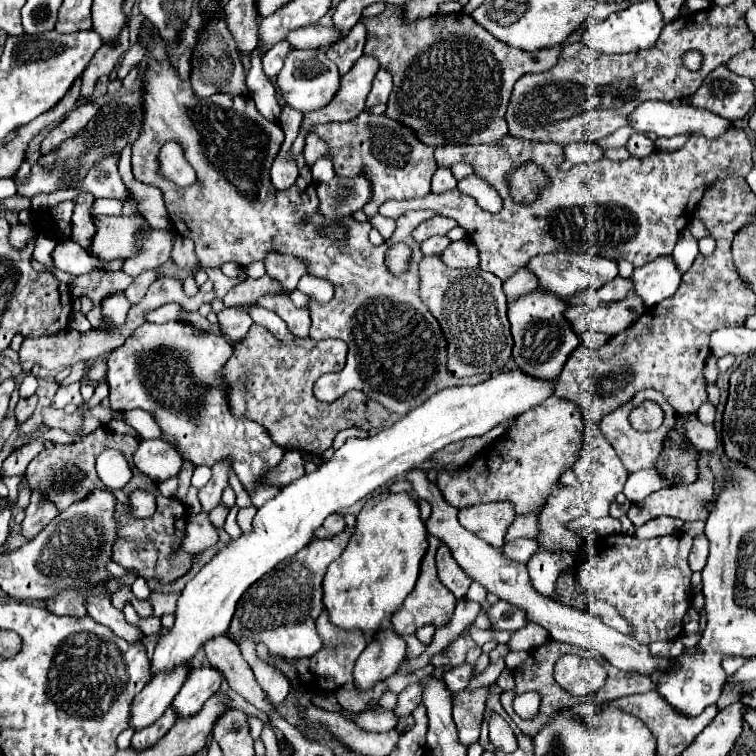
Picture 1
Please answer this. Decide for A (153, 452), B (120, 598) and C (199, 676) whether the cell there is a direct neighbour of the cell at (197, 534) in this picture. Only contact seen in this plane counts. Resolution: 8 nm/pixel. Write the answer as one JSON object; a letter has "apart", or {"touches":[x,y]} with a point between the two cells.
{"A":"apart","B":"apart","C":"apart"}

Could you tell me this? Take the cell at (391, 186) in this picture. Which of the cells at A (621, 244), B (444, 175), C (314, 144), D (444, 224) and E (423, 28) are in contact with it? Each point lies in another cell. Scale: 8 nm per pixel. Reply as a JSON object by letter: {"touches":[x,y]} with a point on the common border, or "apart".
{"A":{"touches":[402,199]},"B":{"touches":[431,179]},"C":{"touches":[326,140]},"D":"apart","E":{"touches":[412,130]}}

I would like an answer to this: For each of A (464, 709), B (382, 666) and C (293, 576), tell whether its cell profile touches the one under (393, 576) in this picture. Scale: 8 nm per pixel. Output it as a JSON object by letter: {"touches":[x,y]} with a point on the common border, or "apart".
{"A":"apart","B":{"touches":[374,637]},"C":{"touches":[327,568]}}

